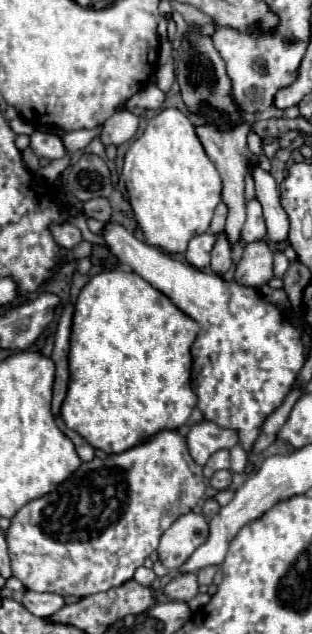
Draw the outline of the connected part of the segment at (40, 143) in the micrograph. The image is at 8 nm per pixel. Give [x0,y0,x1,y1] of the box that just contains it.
[30,130,66,160]

